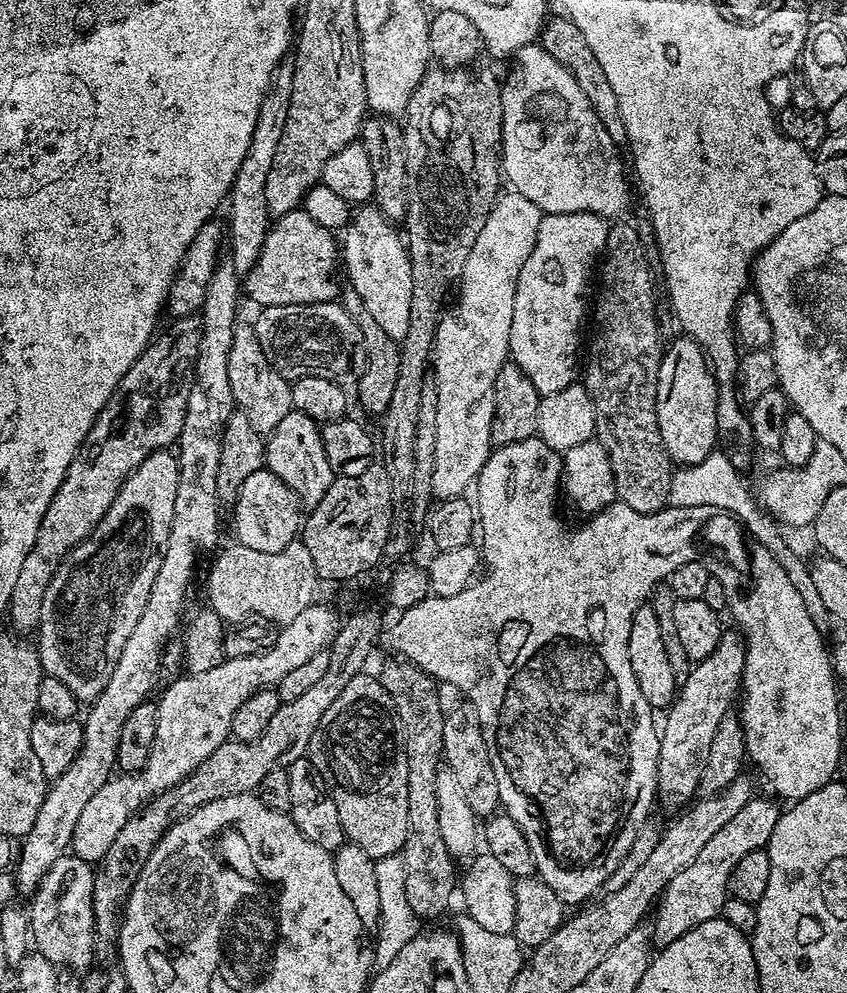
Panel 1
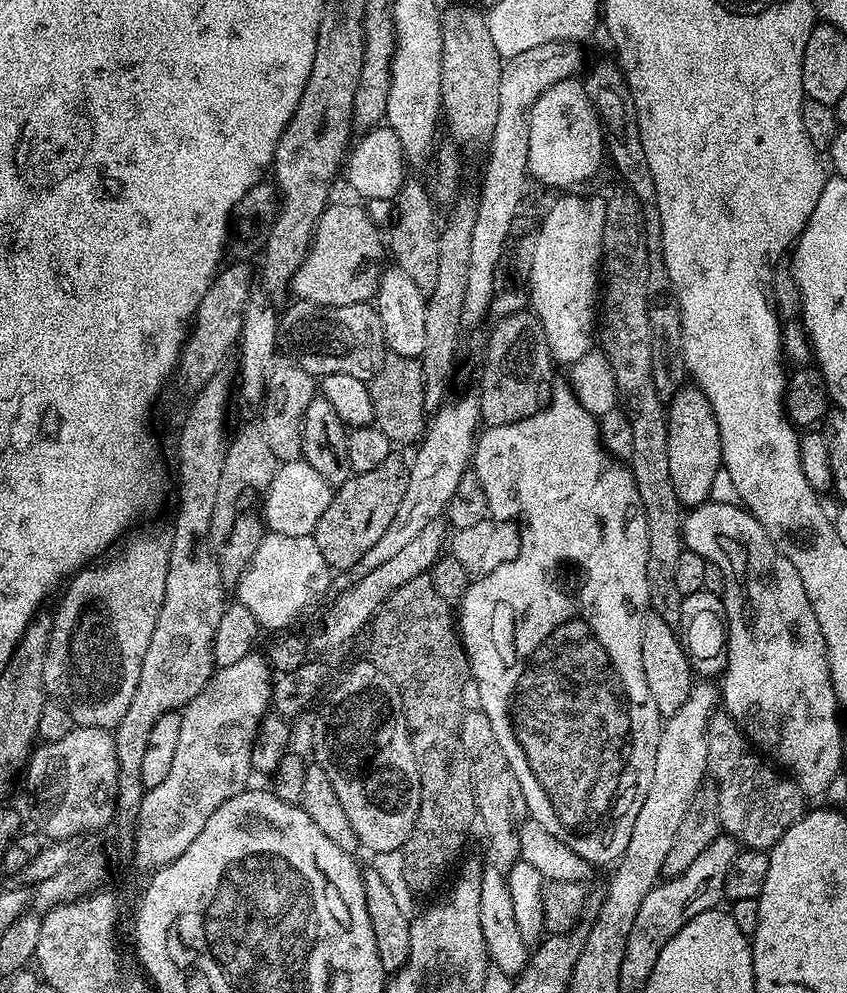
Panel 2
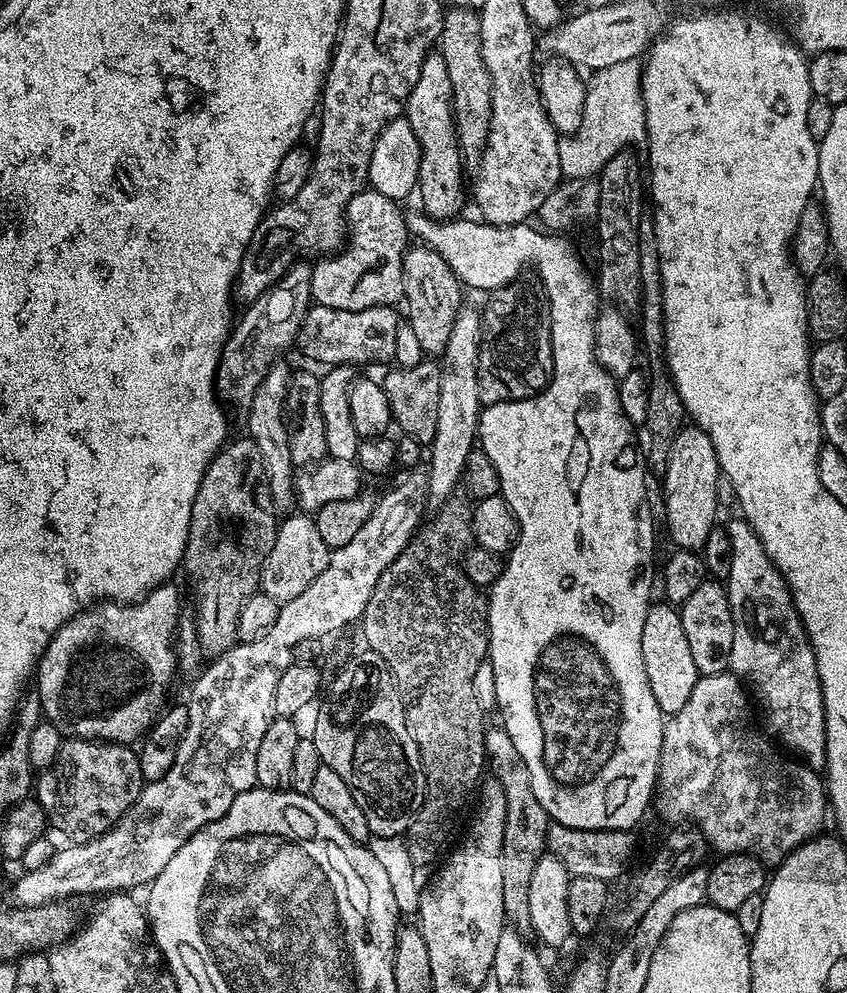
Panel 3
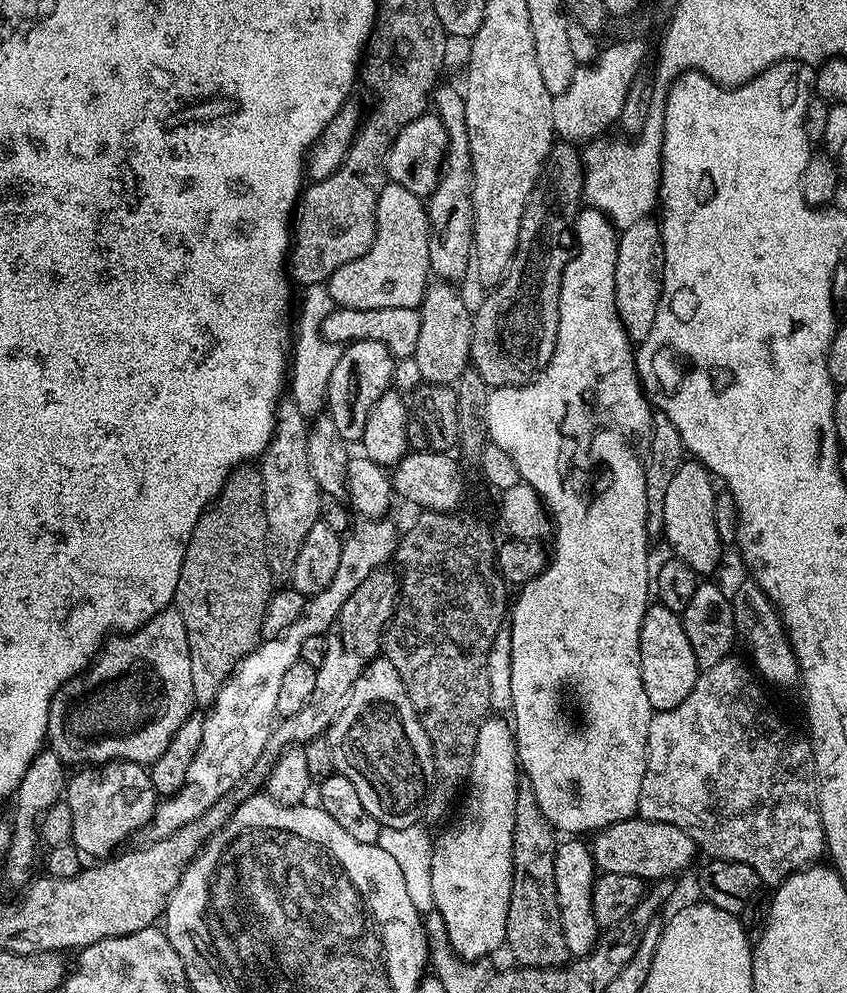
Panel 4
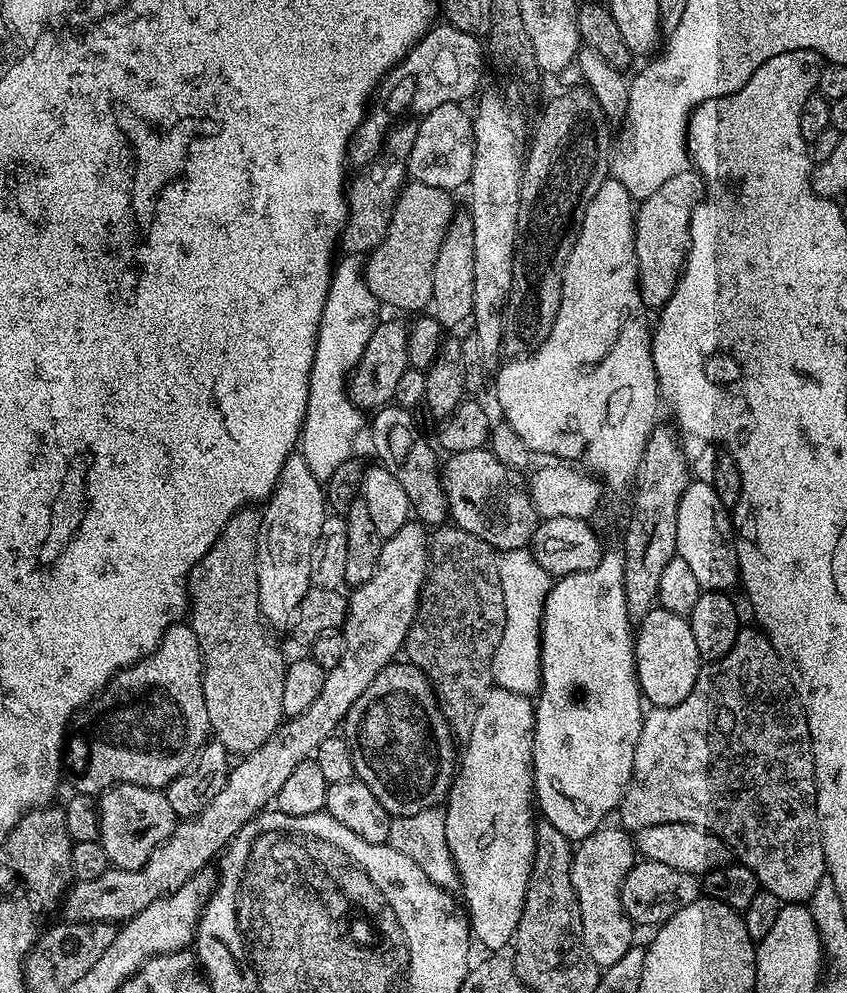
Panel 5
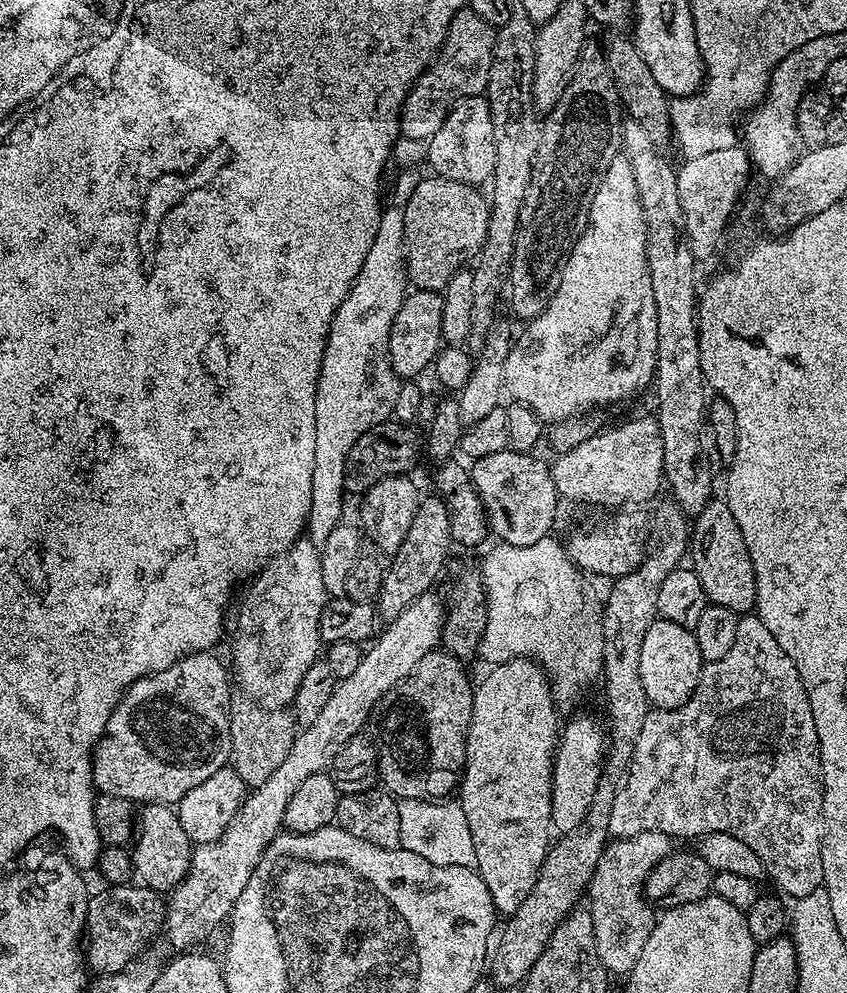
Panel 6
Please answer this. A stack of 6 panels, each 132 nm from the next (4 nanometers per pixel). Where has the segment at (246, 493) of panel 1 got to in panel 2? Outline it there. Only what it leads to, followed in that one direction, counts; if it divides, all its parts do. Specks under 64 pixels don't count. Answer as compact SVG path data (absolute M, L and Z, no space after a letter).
M302 458L283 461L262 493L262 519L267 531L291 536L312 536L316 531L318 518L322 516L326 506L330 506L333 491L333 485Z

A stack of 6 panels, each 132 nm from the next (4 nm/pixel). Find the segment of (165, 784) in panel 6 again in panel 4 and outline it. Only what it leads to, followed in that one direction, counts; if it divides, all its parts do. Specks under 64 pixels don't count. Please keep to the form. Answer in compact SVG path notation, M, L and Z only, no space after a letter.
M169 606L163 608L154 618L150 618L150 622L146 622L143 626L137 628L135 632L109 636L104 645L101 646L100 651L96 653L96 658L87 671L83 675L73 676L68 683L61 686L59 692L52 695L50 710L48 711L46 744L54 754L58 754L58 758L65 766L80 766L83 764L99 766L108 764L111 760L129 760L135 764L150 766L170 746L170 738L174 738L174 734L178 734L178 726L182 726L182 722L186 722L186 718L193 715L195 704L194 681L190 678L190 646L186 634L186 622L182 622L182 614L179 608Z

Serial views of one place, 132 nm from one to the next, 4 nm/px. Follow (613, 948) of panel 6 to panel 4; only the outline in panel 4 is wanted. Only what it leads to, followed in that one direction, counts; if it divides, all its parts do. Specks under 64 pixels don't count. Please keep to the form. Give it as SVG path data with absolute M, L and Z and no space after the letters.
M564 838L554 848L554 878L556 887L556 911L560 922L560 933L573 957L585 956L596 945L598 925L592 913L592 884L598 875L592 860L592 849L580 838Z

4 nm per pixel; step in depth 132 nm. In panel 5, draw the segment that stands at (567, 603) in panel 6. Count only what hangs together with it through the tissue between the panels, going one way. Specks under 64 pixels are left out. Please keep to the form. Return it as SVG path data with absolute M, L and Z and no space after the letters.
M519 548L500 556L500 577L502 578L502 598L506 602L506 626L502 630L502 642L498 642L498 650L494 650L492 663L492 679L495 687L514 690L523 696L532 698L540 687L540 620L544 616L544 603L548 592L552 589L554 577L532 556L528 548Z

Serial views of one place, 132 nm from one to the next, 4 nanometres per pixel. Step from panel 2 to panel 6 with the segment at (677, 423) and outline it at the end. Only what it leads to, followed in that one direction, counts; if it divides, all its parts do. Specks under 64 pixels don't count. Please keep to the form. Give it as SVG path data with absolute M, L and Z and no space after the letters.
M713 498L705 508L694 517L690 528L690 566L698 574L698 582L702 582L702 590L706 590L709 601L718 606L726 606L726 610L737 614L748 614L756 607L756 583L754 582L754 562L750 562L750 550L746 550L746 542L742 538L742 530L738 530L738 522L734 522L734 514L730 514L727 499Z

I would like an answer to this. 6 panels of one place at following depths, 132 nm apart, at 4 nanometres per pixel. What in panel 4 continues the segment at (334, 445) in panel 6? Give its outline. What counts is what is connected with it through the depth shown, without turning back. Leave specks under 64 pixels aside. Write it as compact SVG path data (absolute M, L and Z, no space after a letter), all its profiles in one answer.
M310 284L303 289L304 301L300 304L300 325L294 328L294 343L290 348L290 398L302 410L305 418L321 415L328 399L330 373L342 351L341 345L325 338L320 327L334 310L334 305L324 284Z

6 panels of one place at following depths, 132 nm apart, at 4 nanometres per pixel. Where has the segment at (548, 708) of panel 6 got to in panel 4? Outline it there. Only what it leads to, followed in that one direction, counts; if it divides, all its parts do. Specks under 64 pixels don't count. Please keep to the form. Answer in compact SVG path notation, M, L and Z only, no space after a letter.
M485 719L478 730L478 742L474 746L474 758L472 759L472 770L470 773L470 785L472 784L472 809L465 814L461 820L456 820L444 833L438 835L432 842L432 861L430 862L430 890L434 890L433 909L435 915L440 915L440 920L444 923L444 932L448 935L448 944L461 956L461 961L476 962L483 956L488 956L496 947L505 943L506 918L510 910L510 890L512 889L512 847L514 846L514 802L516 801L516 772L518 776L518 761L516 758L516 737L512 734L512 725L507 719L492 720Z

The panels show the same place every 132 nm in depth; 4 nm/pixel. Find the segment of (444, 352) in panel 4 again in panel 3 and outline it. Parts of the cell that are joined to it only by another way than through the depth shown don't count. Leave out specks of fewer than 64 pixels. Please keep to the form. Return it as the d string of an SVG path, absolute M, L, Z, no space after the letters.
M416 246L404 253L404 295L403 303L408 303L406 312L407 327L414 330L414 335L422 346L425 357L439 358L446 350L446 341L450 339L450 330L454 318L460 313L462 285L456 275L442 262L437 252L427 246Z

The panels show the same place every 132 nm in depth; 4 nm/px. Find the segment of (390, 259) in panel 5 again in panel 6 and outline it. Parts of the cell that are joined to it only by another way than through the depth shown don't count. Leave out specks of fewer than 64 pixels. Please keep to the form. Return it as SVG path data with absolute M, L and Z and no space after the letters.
M432 174L422 178L418 186L414 186L414 194L410 194L410 202L404 207L404 271L406 280L413 289L421 292L443 293L454 273L461 271L464 264L475 261L480 254L484 239L487 236L488 213L490 200L484 196L479 187L447 180Z

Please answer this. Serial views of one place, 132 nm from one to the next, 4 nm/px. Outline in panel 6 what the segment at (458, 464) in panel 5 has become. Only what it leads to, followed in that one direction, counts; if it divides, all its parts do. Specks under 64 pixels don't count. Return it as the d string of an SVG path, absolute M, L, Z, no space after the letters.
M511 450L486 454L471 465L470 475L488 515L491 535L497 541L510 546L530 546L553 531L558 503L556 487L551 467L543 464L536 454Z

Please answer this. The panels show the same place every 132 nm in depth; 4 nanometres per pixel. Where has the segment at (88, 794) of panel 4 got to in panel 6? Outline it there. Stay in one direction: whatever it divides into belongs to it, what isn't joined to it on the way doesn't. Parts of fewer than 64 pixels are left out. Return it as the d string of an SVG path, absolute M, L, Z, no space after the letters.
M146 804L138 812L138 835L131 845L132 867L139 883L161 894L171 893L186 878L194 845L186 838L175 807L170 804Z

